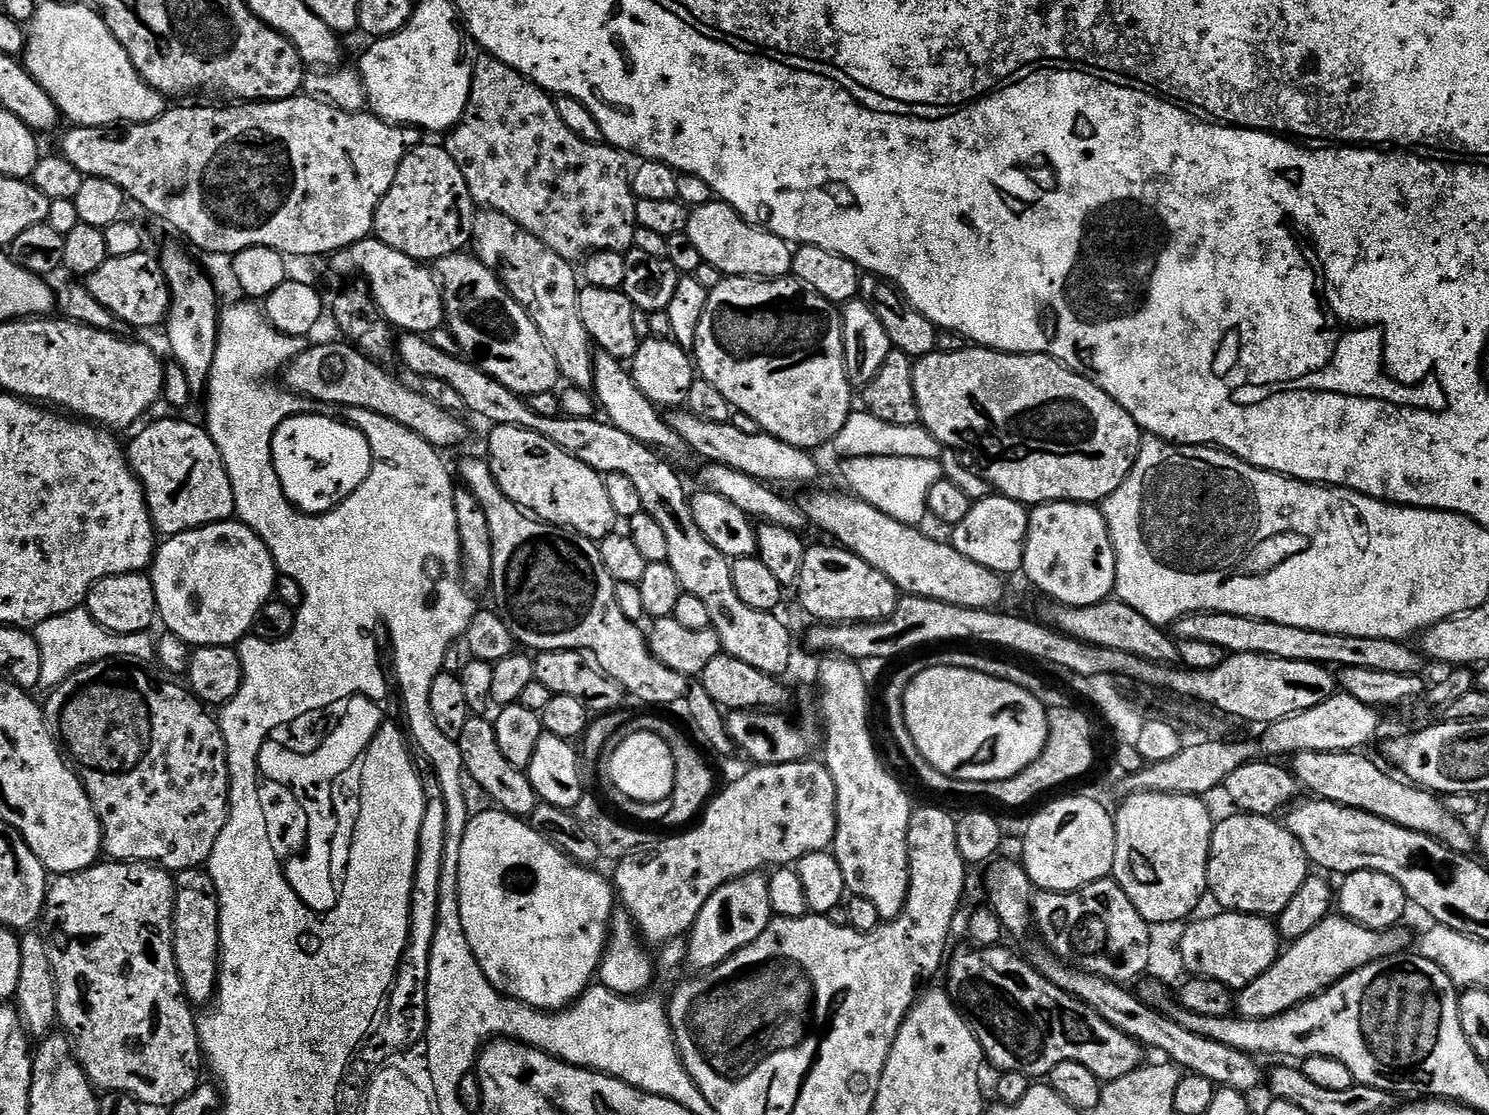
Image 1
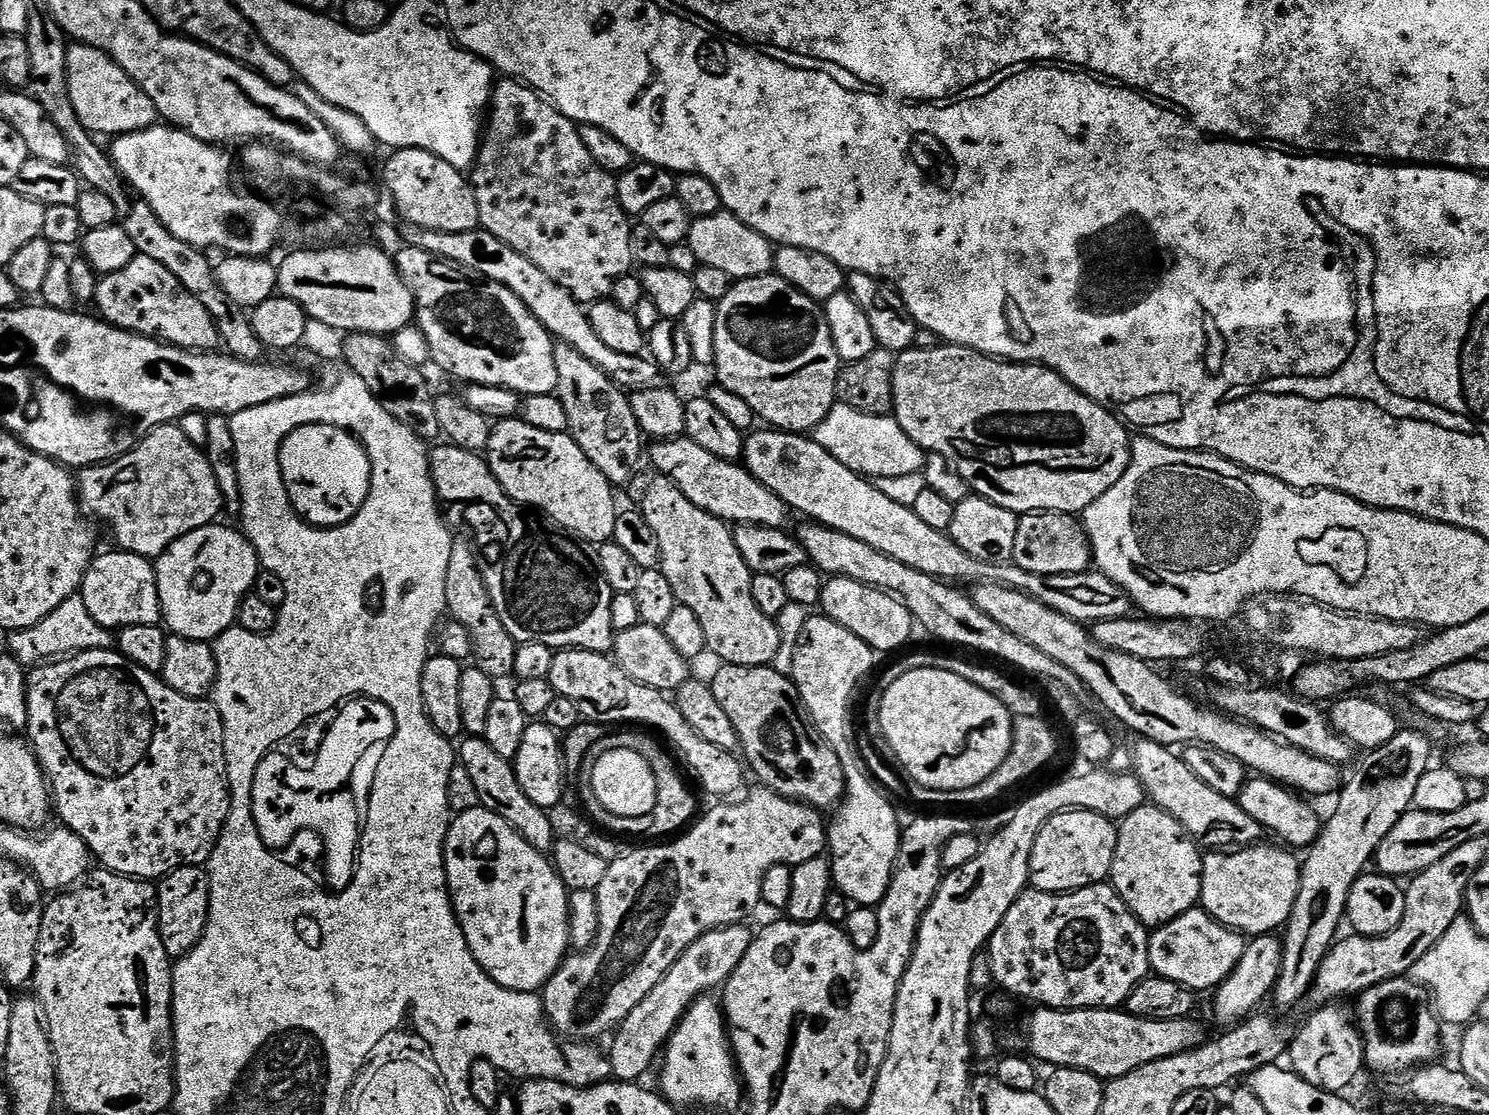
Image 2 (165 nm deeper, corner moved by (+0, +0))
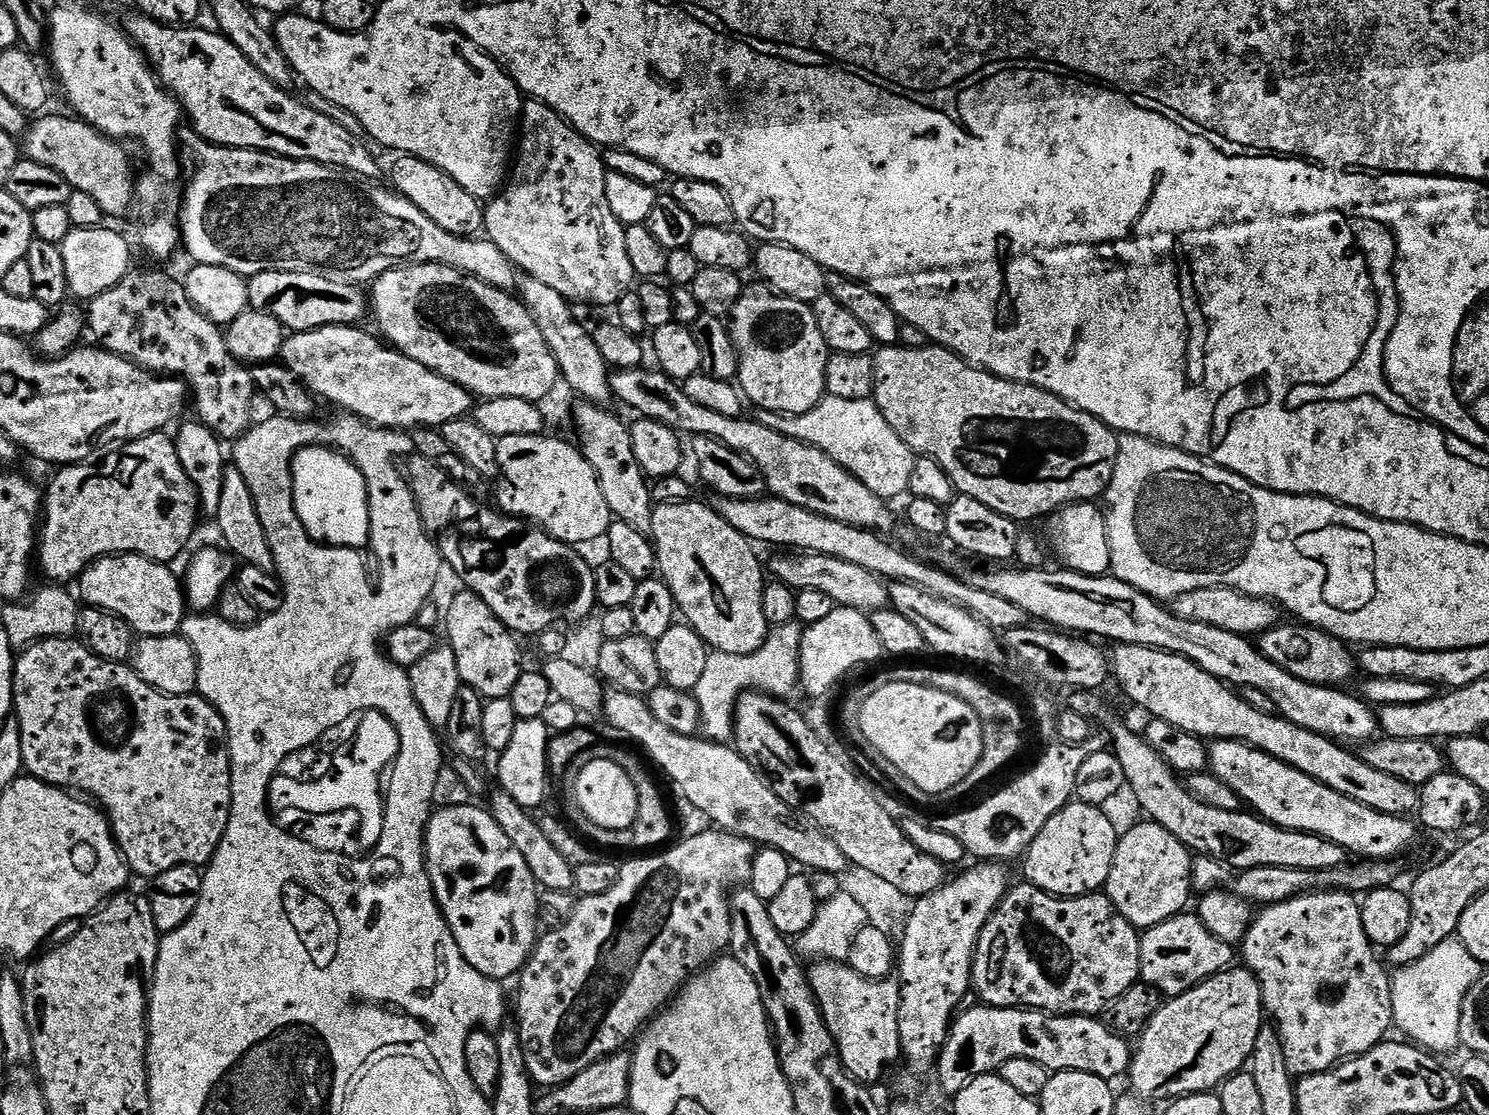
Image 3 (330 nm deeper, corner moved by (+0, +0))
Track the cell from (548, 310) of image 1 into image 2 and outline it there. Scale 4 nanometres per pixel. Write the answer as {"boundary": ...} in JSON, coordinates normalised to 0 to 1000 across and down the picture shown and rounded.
{"boundary":[[[373,309],[372,328],[375,328],[375,346],[372,353],[380,367],[381,387],[388,396],[394,411],[396,411],[396,414],[404,422],[411,435],[422,435],[428,426],[429,420],[427,419],[430,413],[431,416],[431,406],[434,402],[428,375],[426,375],[422,352],[416,348],[404,332],[402,332],[396,321],[392,321],[381,309]]]}

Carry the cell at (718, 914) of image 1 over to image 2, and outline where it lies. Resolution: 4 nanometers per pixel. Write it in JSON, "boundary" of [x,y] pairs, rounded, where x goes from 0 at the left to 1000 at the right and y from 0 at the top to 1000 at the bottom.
{"boundary":[[[502,828],[491,829],[471,838],[471,841],[469,841],[469,845],[462,849],[458,859],[455,859],[455,863],[450,866],[447,877],[445,877],[445,881],[442,881],[442,884],[439,884],[439,888],[437,888],[437,891],[434,891],[434,895],[431,895],[431,899],[426,902],[426,906],[423,906],[423,909],[410,930],[411,965],[414,970],[429,970],[430,968],[429,965],[434,964],[440,951],[441,953],[445,941],[451,930],[451,925],[454,923],[457,914],[461,910],[467,897],[471,891],[483,887],[494,869],[496,863],[498,863],[501,852],[504,852],[506,842],[506,833],[504,834],[502,831]]]}

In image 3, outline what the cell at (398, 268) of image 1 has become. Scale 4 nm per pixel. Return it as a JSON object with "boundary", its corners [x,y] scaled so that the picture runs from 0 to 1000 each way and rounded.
{"boundary":[[[177,244],[167,251],[168,273],[173,280],[178,280],[190,291],[194,299],[210,298],[212,294],[222,292],[239,292],[242,290],[244,283],[248,283],[248,269],[244,257],[238,255],[224,253],[222,249],[216,249],[214,246],[197,246],[197,244]]]}

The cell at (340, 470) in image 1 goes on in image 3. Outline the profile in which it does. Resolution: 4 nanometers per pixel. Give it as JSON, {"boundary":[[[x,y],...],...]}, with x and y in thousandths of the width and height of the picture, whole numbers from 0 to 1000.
{"boundary":[[[217,399],[201,403],[196,413],[196,446],[198,460],[208,484],[220,491],[240,493],[249,487],[245,427],[233,408]]]}

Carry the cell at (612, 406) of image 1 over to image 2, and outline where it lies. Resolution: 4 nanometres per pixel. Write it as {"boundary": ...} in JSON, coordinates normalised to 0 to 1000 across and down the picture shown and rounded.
{"boundary":[[[455,391],[453,395],[442,395],[435,403],[434,413],[439,416],[443,426],[447,428],[466,454],[474,457],[492,472],[508,470],[515,474],[527,474],[531,457],[509,429],[503,425],[499,415],[486,413],[482,407],[477,407],[472,400],[463,395],[462,391]]]}

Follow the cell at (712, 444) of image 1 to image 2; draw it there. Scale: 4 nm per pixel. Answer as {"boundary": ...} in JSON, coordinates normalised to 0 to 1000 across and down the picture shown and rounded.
{"boundary":[[[506,387],[500,394],[498,415],[504,426],[512,432],[512,436],[522,443],[533,460],[538,459],[543,467],[565,475],[565,479],[571,479],[571,483],[576,483],[587,490],[587,493],[592,493],[592,497],[598,497],[598,500],[603,500],[603,504],[635,522],[653,520],[683,527],[684,531],[692,533],[697,536],[697,540],[711,547],[711,551],[716,551],[719,556],[747,556],[761,548],[762,543],[756,529],[738,511],[716,517],[698,517],[690,514],[680,504],[666,506],[655,502],[642,489],[636,477],[622,472],[612,455],[604,453],[592,443],[585,430],[565,418],[560,407],[549,400],[548,394],[537,387],[513,387],[516,387]]]}

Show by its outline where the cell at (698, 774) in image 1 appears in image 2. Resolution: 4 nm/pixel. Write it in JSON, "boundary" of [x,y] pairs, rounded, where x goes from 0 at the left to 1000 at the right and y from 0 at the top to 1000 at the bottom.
{"boundary":[[[414,655],[408,658],[408,667],[406,667],[406,671],[426,673],[426,676],[431,676],[431,680],[434,680],[434,683],[437,683],[437,691],[439,691],[439,698],[442,705],[442,716],[439,726],[436,730],[438,737],[434,744],[434,752],[449,752],[461,743],[465,738],[466,733],[468,731],[467,714],[462,708],[462,703],[459,700],[459,694],[457,693],[457,686],[456,684],[454,686],[451,683],[452,675],[440,659],[438,661],[435,658],[438,659],[433,655]]]}

